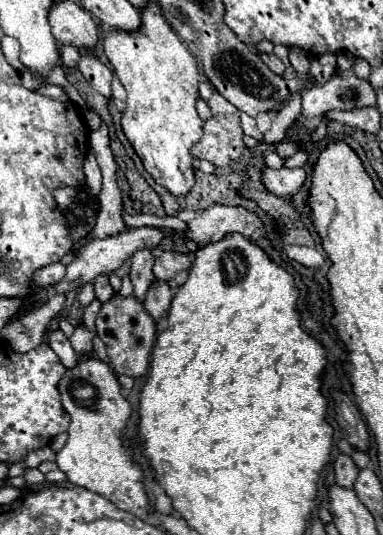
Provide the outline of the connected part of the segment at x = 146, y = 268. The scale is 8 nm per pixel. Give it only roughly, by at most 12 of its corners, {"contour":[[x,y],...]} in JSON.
{"contour":[[150,250],[132,256],[130,280],[134,296],[144,300],[150,284],[154,256]]}

